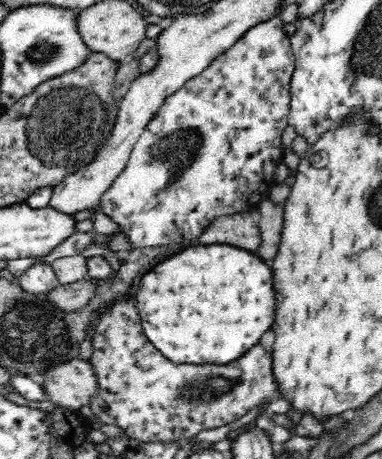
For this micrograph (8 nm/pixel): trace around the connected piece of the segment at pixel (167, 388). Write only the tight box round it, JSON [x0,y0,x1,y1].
[88,297,278,443]

